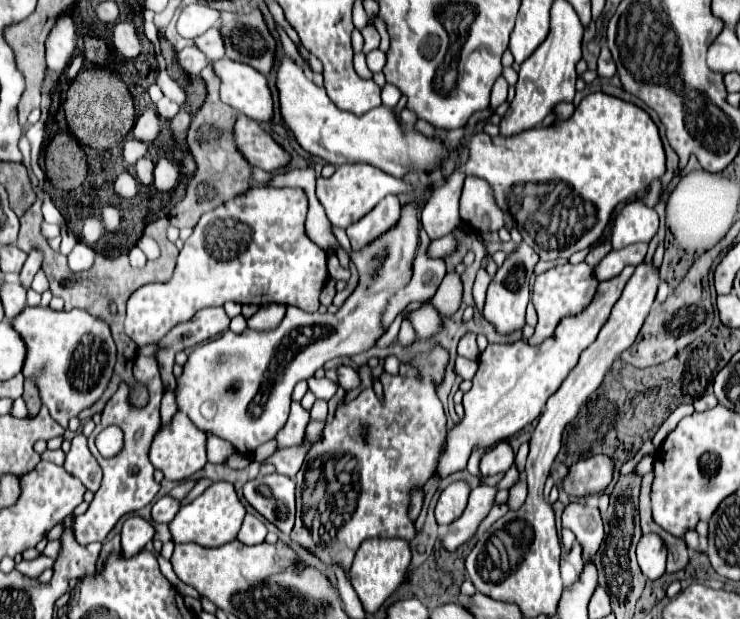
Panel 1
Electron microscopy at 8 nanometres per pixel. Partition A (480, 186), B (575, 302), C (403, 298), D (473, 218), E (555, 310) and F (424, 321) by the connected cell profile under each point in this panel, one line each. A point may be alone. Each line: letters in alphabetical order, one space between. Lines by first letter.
A D
B E
C
F

